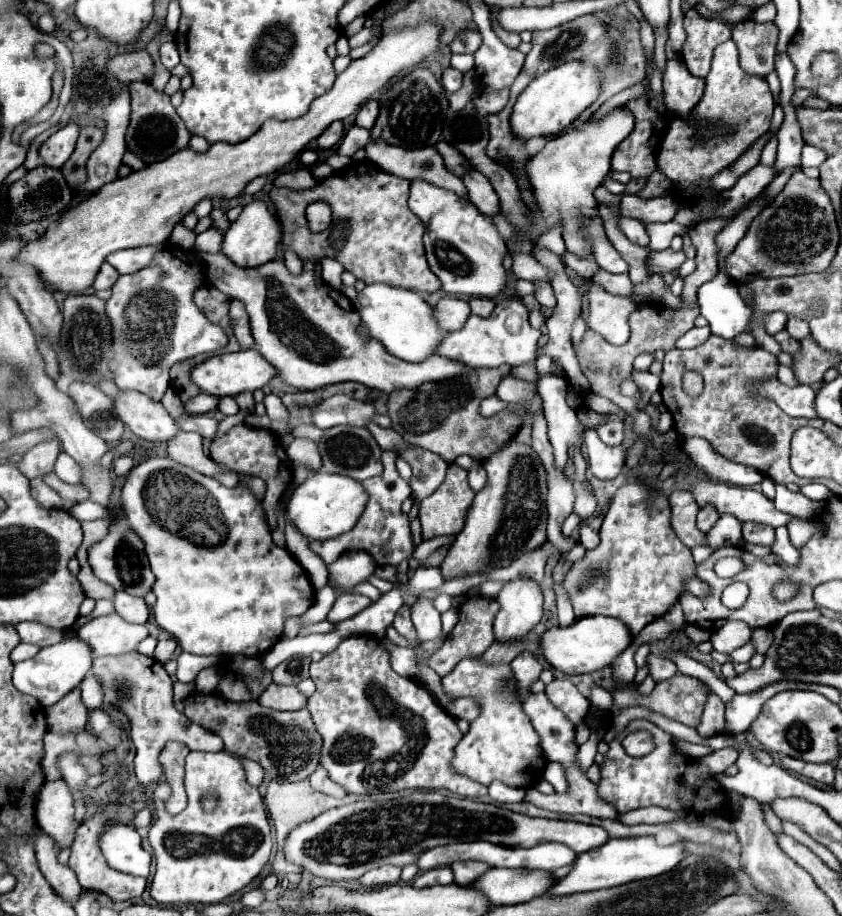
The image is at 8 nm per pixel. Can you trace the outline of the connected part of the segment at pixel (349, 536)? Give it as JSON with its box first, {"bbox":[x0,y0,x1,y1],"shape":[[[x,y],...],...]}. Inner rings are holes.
{"bbox":[310,452,414,566],"shape":[[[382,452],[382,464],[384,464],[384,472],[376,478],[368,478],[362,482],[362,486],[366,488],[368,494],[368,506],[364,508],[360,520],[356,522],[356,526],[336,538],[324,540],[324,542],[310,542],[312,552],[316,552],[324,564],[334,562],[342,552],[346,550],[366,550],[378,564],[390,564],[390,566],[398,566],[402,560],[412,558],[414,552],[414,542],[412,542],[412,532],[410,532],[410,520],[408,514],[402,512],[402,502],[406,498],[410,498],[412,490],[408,486],[406,480],[400,478],[400,474],[396,472],[394,466],[396,460],[396,452]]]}

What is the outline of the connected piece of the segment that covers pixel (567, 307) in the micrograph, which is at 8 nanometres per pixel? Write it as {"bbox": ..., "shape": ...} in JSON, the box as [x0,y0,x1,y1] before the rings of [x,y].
{"bbox":[534,248,586,392],"shape":[[[534,248],[534,256],[536,256],[536,260],[538,260],[544,268],[548,268],[548,270],[554,272],[550,284],[552,284],[554,294],[556,294],[556,298],[558,298],[558,304],[556,304],[556,308],[554,308],[554,314],[552,314],[552,316],[548,318],[548,322],[546,322],[548,338],[550,338],[550,340],[548,340],[548,344],[544,347],[538,348],[536,356],[537,358],[544,354],[552,356],[554,362],[560,362],[560,364],[562,364],[562,368],[566,370],[570,382],[586,392],[586,378],[582,376],[582,372],[578,372],[578,370],[580,370],[580,368],[578,368],[578,360],[576,360],[574,350],[572,350],[572,344],[570,344],[572,324],[574,324],[574,320],[582,314],[582,300],[580,300],[578,288],[576,288],[576,286],[570,282],[570,278],[566,276],[566,266],[564,266],[564,262],[562,262],[562,258],[560,258],[558,254],[554,254],[554,252],[550,252],[550,250],[538,250],[538,248]]]}

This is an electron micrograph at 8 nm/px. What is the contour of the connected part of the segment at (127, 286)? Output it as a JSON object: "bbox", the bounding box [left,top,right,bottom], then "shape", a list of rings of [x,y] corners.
{"bbox":[106,246,228,400],"shape":[[[170,246],[166,252],[160,252],[160,256],[156,256],[150,266],[134,274],[120,276],[118,282],[112,286],[112,296],[106,302],[106,314],[110,316],[114,336],[114,364],[110,364],[110,368],[114,368],[114,382],[120,390],[138,390],[154,400],[162,400],[170,384],[168,370],[174,364],[194,358],[198,354],[218,352],[228,344],[222,328],[218,328],[218,324],[210,324],[206,316],[198,312],[192,300],[198,286],[202,286],[202,280],[204,266],[198,260],[198,254],[180,252]]]}

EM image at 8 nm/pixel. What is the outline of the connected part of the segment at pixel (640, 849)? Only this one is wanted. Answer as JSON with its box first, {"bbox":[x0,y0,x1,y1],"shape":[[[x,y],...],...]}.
{"bbox":[548,836,684,894],"shape":[[[640,836],[640,838],[612,838],[610,844],[602,848],[594,848],[594,852],[584,852],[576,858],[574,870],[560,878],[548,892],[550,894],[574,894],[586,890],[600,890],[600,888],[614,888],[634,880],[654,878],[664,872],[674,870],[680,860],[684,858],[684,844],[674,842],[670,846],[658,846],[654,836]]]}

